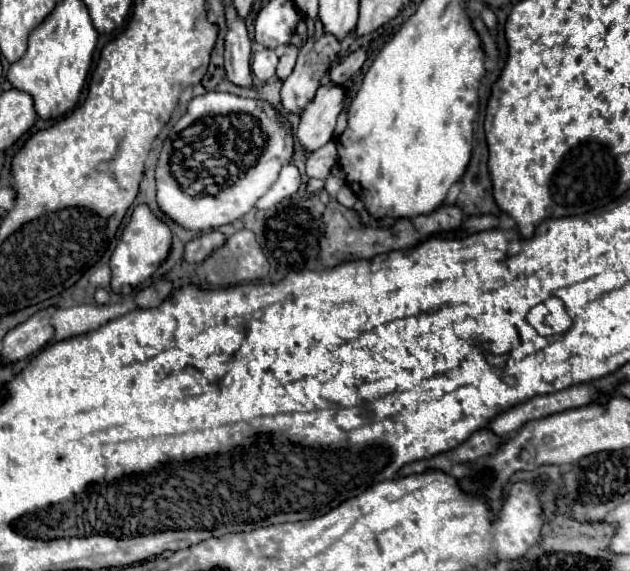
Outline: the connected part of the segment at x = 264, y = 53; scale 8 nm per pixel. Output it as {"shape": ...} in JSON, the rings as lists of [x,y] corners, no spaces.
{"shape":[[[260,47],[254,51],[252,55],[252,73],[258,81],[270,81],[274,79],[274,69],[276,69],[276,63],[278,63],[278,55],[274,49],[266,49],[266,47]]]}

